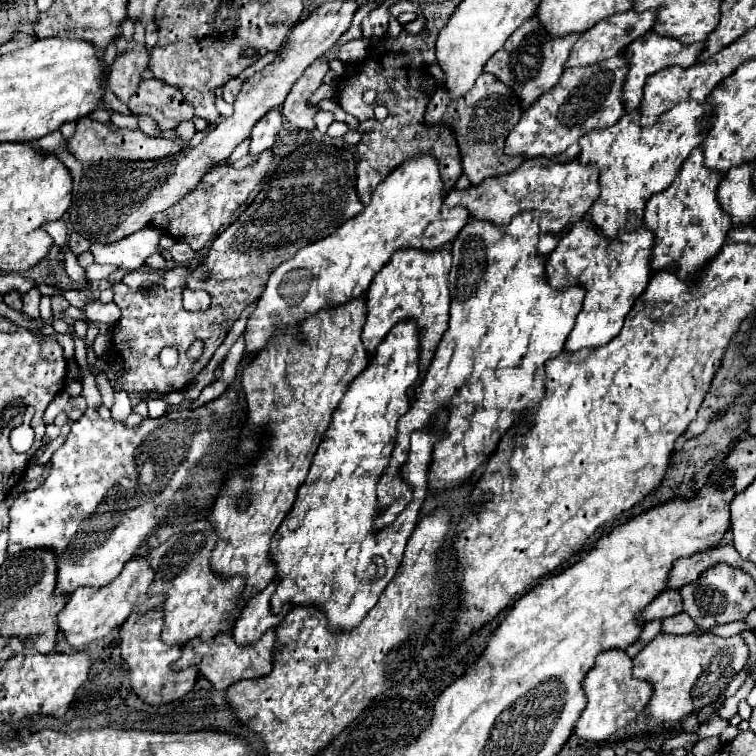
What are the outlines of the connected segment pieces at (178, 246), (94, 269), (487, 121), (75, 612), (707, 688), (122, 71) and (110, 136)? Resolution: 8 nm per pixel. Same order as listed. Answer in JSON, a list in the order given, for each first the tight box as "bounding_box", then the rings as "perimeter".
[{"bounding_box":[169,242,196,263],"perimeter":[[[177,242],[169,249],[173,260],[177,263],[190,263],[196,254],[187,243]]]},{"bounding_box":[87,263,113,281],"perimeter":[[[93,263],[87,267],[87,279],[93,281],[93,279],[107,279],[111,273],[113,273],[113,265],[99,265],[99,263]]]},{"bounding_box":[425,73,523,185],"perimeter":[[[481,73],[475,85],[459,99],[453,99],[445,87],[437,87],[427,105],[425,121],[427,123],[445,121],[453,127],[463,157],[463,173],[471,179],[473,185],[477,185],[485,177],[511,173],[523,161],[521,155],[515,157],[505,153],[505,139],[511,133],[511,129],[519,123],[521,115],[523,109],[519,95],[507,85],[503,85],[503,81],[499,81],[495,75]]]},{"bounding_box":[57,557,165,649],"perimeter":[[[133,557],[127,561],[119,577],[115,577],[105,587],[79,587],[69,595],[65,609],[57,615],[59,629],[65,633],[65,639],[71,647],[81,649],[83,645],[105,637],[113,627],[119,627],[131,613],[145,613],[163,605],[165,595],[149,595],[149,585],[153,583],[153,569],[147,557]]]},{"bounding_box":[633,633,749,723],"perimeter":[[[659,633],[651,643],[645,645],[643,651],[639,651],[633,657],[633,677],[643,679],[643,681],[651,683],[651,687],[653,687],[651,701],[647,703],[649,717],[657,723],[677,723],[683,717],[713,703],[725,691],[725,687],[735,677],[735,673],[739,673],[743,669],[747,657],[749,657],[749,649],[747,649],[745,641],[741,639],[741,635],[733,635],[733,637],[723,639],[723,637],[695,635],[695,633],[689,633],[689,635]]]},{"bounding_box":[109,47,149,103],"perimeter":[[[129,47],[123,55],[117,55],[111,63],[109,89],[125,103],[137,91],[143,73],[149,67],[147,47]]]},{"bounding_box":[67,117,181,163],"perimeter":[[[81,117],[77,121],[77,131],[75,137],[67,143],[69,151],[79,159],[79,161],[89,161],[89,163],[99,163],[105,159],[127,159],[127,161],[151,161],[159,157],[169,157],[181,153],[181,147],[177,145],[175,137],[149,137],[139,129],[117,129],[113,125],[95,121],[91,117]]]}]

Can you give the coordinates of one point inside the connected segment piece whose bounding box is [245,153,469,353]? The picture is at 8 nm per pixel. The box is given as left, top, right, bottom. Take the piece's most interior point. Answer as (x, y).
(407, 210)

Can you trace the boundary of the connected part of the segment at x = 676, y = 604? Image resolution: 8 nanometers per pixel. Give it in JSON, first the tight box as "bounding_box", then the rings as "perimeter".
{"bounding_box":[639,591,683,621],"perimeter":[[[663,591],[659,593],[659,597],[655,597],[641,613],[639,619],[641,621],[655,621],[655,619],[665,619],[665,617],[673,617],[677,613],[683,611],[683,603],[679,597],[679,591]]]}

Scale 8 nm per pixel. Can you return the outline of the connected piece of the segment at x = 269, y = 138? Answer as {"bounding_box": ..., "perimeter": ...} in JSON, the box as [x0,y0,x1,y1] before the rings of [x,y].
{"bounding_box":[251,109,281,155],"perimeter":[[[277,109],[265,113],[251,131],[251,155],[259,155],[273,145],[275,135],[281,131],[281,113]]]}

